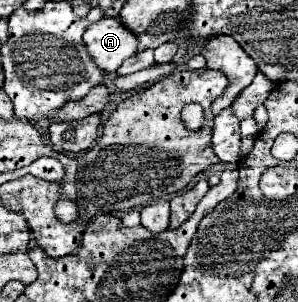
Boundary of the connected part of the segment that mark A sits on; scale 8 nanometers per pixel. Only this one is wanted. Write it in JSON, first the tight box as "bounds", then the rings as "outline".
{"bounds":[84,18,138,72],"outline":[[[102,18],[90,24],[84,32],[84,44],[94,62],[106,70],[116,72],[120,64],[138,52],[138,40],[118,18]]]}

